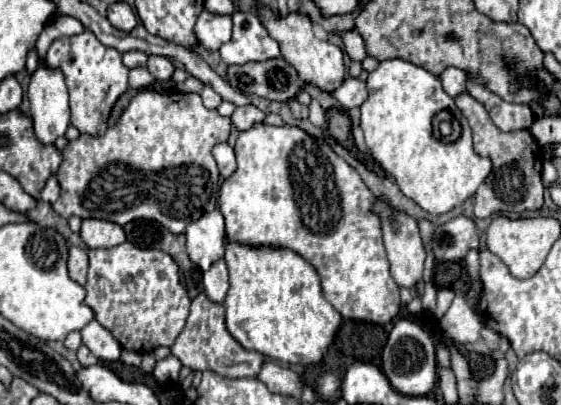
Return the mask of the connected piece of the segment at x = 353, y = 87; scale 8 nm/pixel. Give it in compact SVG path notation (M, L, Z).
M347 77L331 95L333 95L345 109L351 109L351 107L359 107L359 105L367 99L367 89L365 89L365 83L363 83L363 81Z

